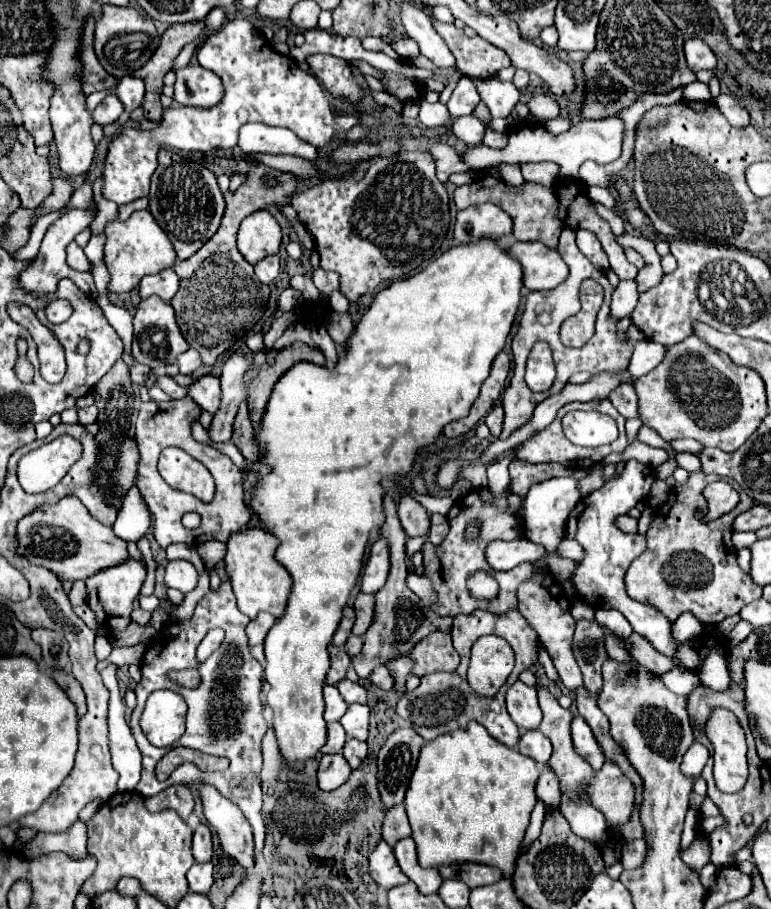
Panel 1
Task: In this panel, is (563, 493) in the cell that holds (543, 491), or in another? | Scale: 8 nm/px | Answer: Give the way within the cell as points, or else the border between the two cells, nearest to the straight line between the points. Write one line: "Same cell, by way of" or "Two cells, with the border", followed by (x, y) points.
Same cell, by way of (553, 492)

